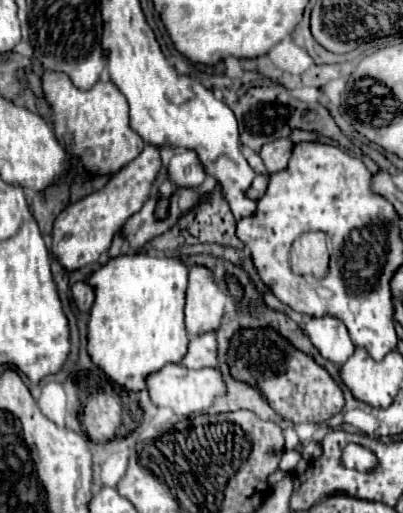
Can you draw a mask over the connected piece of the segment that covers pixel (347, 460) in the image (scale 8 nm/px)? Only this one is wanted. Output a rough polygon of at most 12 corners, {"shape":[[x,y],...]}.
{"shape":[[348,444],[342,464],[374,470],[376,456],[358,444]]}

